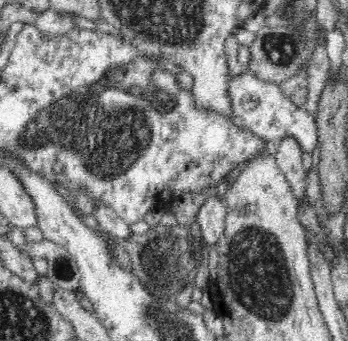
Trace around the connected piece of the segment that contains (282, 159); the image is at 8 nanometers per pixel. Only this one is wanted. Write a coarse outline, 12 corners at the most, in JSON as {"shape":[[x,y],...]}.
{"shape":[[283,137],[274,157],[297,203],[307,200],[303,150]]}

